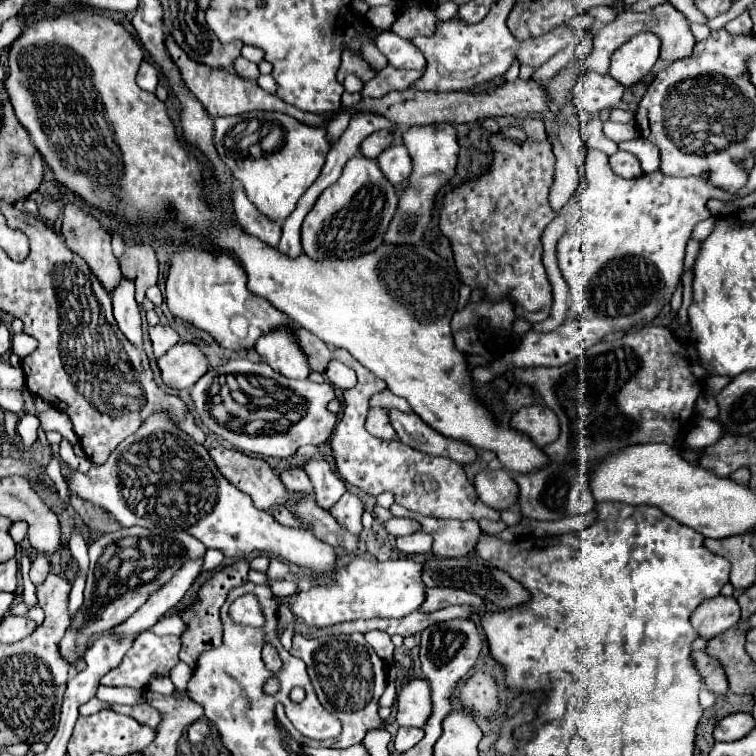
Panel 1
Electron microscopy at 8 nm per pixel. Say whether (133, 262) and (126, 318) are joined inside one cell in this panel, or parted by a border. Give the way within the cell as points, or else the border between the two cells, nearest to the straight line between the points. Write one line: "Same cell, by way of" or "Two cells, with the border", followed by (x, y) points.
Two cells, with the border (122, 276), (129, 277), (130, 280), (134, 281), (135, 299), (136, 302), (141, 305)

